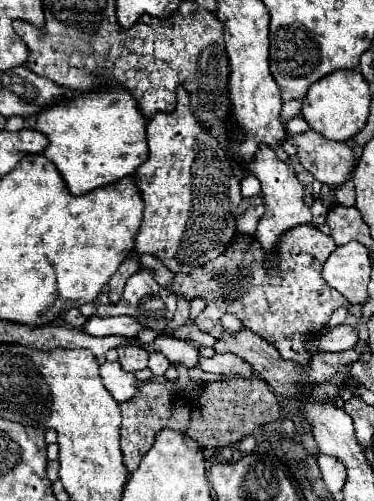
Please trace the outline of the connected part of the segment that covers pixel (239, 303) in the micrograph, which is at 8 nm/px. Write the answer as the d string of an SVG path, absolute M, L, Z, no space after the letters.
M298 225L282 235L278 245L278 269L274 269L274 273L266 273L262 267L264 253L258 239L252 235L240 235L230 241L226 251L216 259L206 261L190 273L178 273L170 289L186 299L206 299L206 309L196 319L196 325L212 337L220 335L220 317L224 313L234 313L244 327L270 341L284 359L308 365L310 355L304 349L306 337L322 329L334 309L352 307L342 293L322 279L322 265L334 247L334 239L320 233L314 225Z

